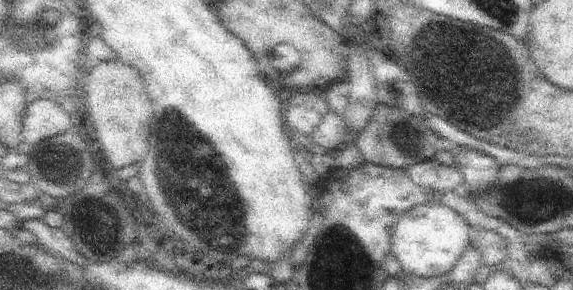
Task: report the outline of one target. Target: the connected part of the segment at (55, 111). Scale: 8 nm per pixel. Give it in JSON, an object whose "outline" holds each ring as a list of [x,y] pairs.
{"outline":[[[45,98],[35,100],[26,106],[24,141],[37,146],[38,143],[76,128],[75,123],[80,122],[71,115],[71,110],[65,109],[59,103]]]}

